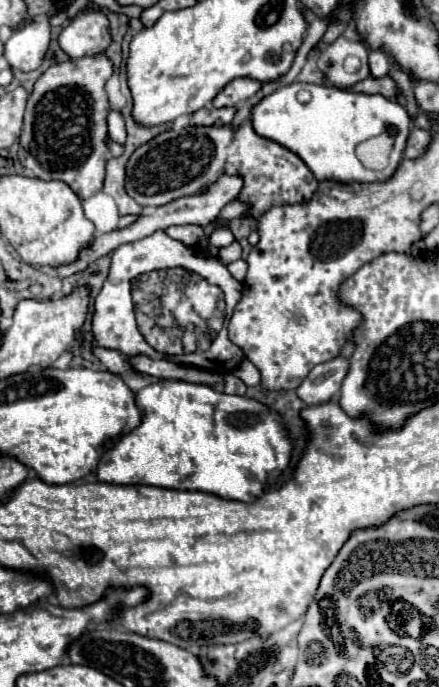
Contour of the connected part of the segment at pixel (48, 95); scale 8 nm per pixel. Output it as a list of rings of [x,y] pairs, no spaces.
[[[105,54],[83,56],[77,60],[65,60],[49,66],[33,86],[27,100],[25,122],[19,140],[19,160],[23,168],[39,180],[63,180],[79,198],[89,198],[103,188],[105,164],[107,164],[107,116],[111,104],[107,100],[105,82],[113,74],[113,62]]]

